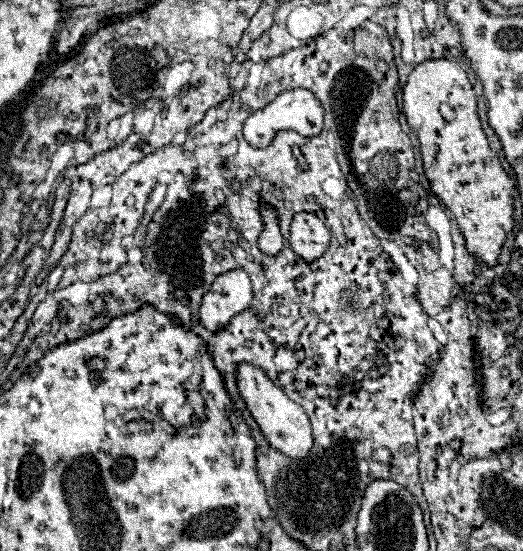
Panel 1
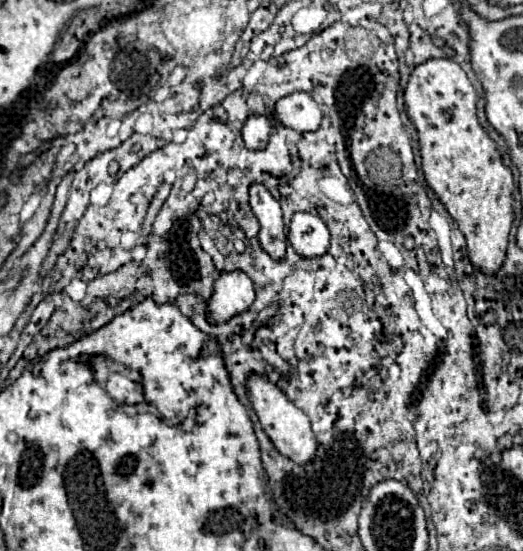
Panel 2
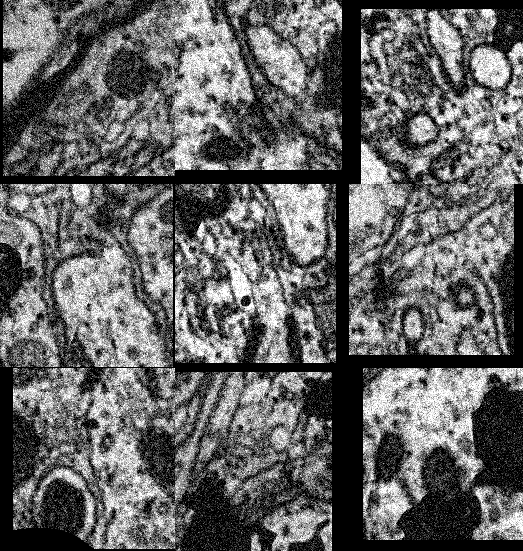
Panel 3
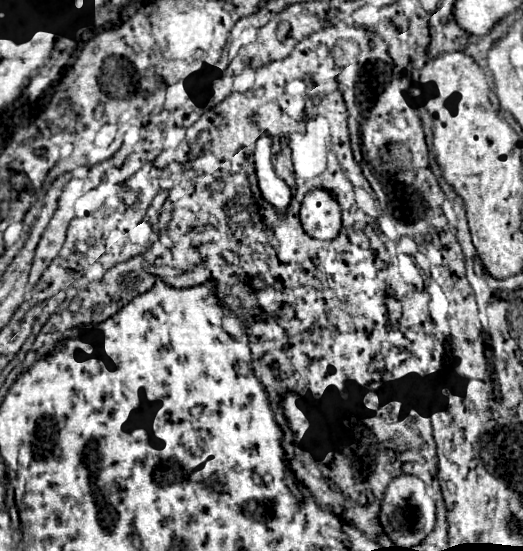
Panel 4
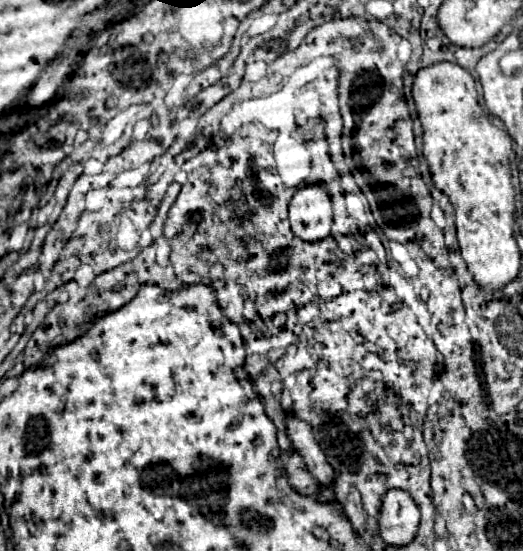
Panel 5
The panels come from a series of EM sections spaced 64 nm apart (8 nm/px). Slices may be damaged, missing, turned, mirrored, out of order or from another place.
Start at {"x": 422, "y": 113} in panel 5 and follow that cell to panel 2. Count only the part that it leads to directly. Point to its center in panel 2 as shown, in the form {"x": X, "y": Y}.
{"x": 465, "y": 168}

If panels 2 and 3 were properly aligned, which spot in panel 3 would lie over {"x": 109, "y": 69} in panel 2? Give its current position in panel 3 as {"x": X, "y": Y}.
{"x": 107, "y": 73}

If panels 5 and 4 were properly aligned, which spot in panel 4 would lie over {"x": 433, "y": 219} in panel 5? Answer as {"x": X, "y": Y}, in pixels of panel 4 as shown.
{"x": 444, "y": 211}

